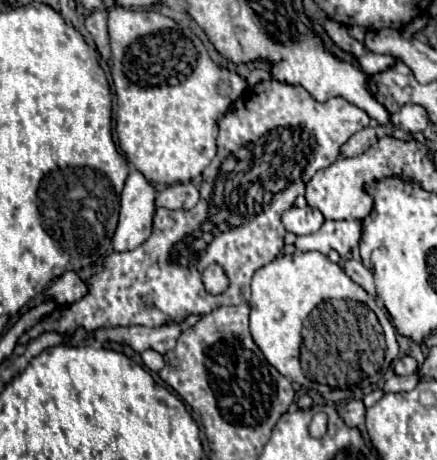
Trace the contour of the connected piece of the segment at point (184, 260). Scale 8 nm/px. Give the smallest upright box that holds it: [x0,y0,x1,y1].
[18,79,368,343]

